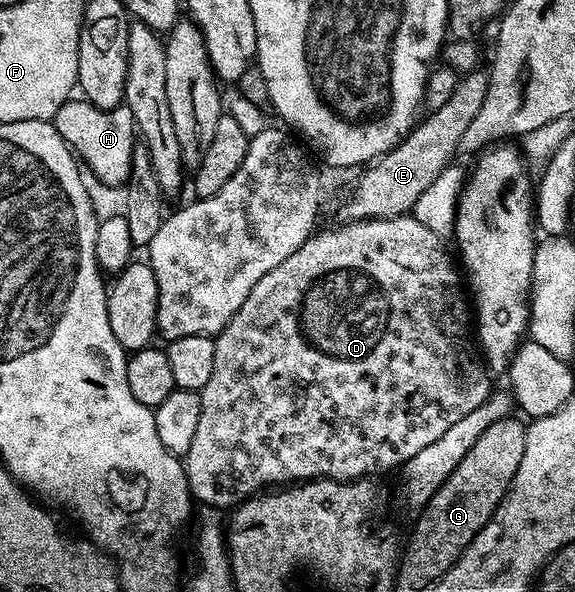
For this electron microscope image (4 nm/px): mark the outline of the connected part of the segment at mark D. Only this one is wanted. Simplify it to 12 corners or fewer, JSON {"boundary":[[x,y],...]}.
{"boundary":[[411,214],[216,334],[194,501],[400,469],[489,399]]}

